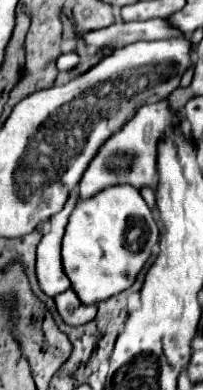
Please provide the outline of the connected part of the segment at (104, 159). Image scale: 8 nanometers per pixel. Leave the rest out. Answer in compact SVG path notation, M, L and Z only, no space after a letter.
M167 99L139 107L135 117L127 121L117 133L113 133L101 145L97 155L91 159L87 171L79 181L79 199L89 199L113 185L131 185L139 191L143 187L155 189L157 187L157 143L165 135L165 131L169 131L173 125L177 123L169 111Z

